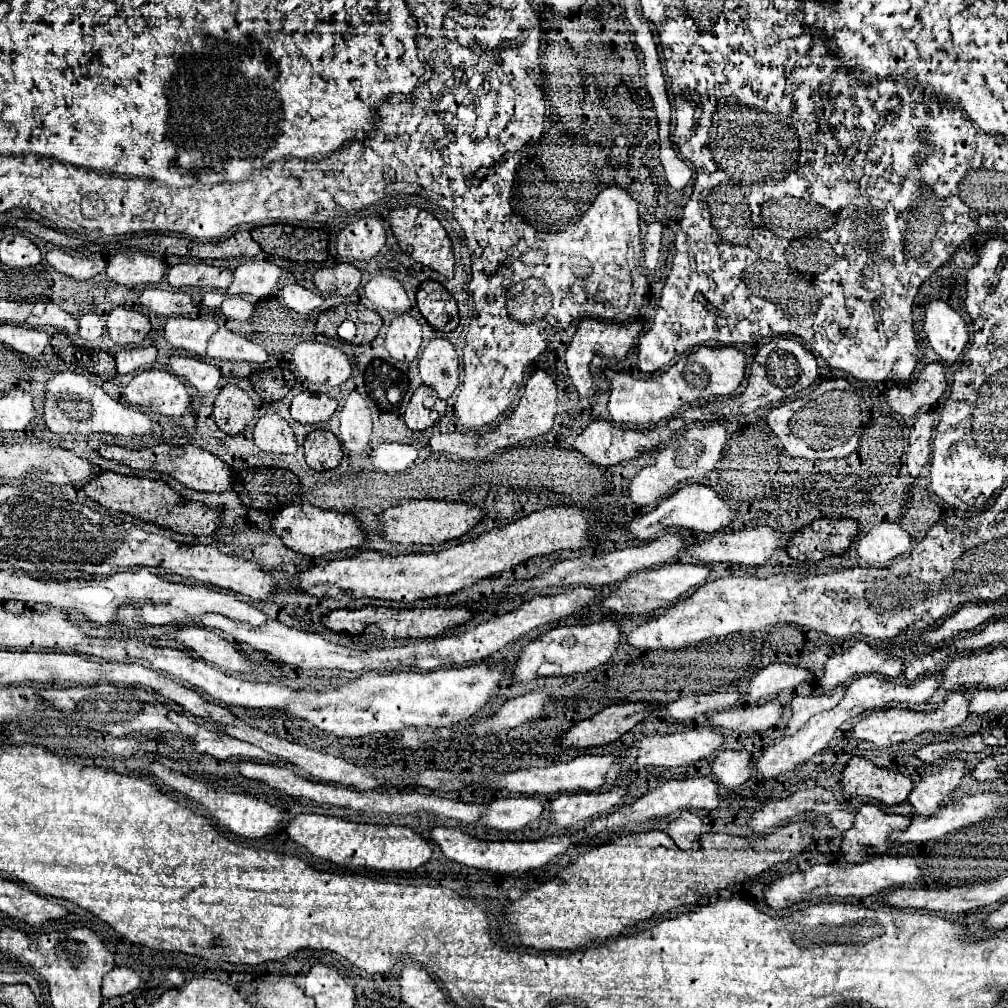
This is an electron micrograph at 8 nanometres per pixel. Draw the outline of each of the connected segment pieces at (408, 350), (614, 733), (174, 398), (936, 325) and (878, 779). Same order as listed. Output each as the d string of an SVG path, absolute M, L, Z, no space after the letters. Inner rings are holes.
M399 315L387 329L385 347L399 361L413 361L421 347L421 325L413 315Z
M623 703L611 705L601 713L593 715L591 719L575 723L571 729L561 733L559 747L563 749L589 749L589 747L603 747L617 741L625 735L633 725L643 721L653 705L647 703Z
M143 371L125 387L125 401L161 409L161 415L167 417L181 417L187 411L189 393L177 375L167 371Z
M931 301L925 309L925 335L943 363L952 365L969 341L965 319L945 301Z
M853 757L843 771L843 795L865 795L885 805L901 805L913 791L909 775L883 769L863 757Z

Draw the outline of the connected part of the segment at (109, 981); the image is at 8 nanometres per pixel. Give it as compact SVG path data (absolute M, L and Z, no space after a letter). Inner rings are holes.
M115 967L103 977L101 993L105 999L111 999L115 995L127 995L129 991L137 989L141 985L139 975L129 967Z

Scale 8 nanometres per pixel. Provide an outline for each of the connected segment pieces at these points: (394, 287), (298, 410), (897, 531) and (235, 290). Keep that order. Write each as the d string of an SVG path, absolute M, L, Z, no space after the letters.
M379 275L367 281L363 287L363 293L377 307L385 307L391 311L401 311L401 313L409 311L411 307L403 285L397 279L387 275Z
M301 391L293 397L291 403L291 417L299 423L323 423L327 421L337 409L337 401L325 393L311 393Z
M883 521L871 527L867 535L861 533L843 555L853 555L863 565L867 563L871 567L887 567L889 559L897 559L901 551L909 555L909 549L913 549L911 533L897 523Z
M247 259L233 271L233 283L227 287L229 295L269 295L281 277L281 269L271 261Z

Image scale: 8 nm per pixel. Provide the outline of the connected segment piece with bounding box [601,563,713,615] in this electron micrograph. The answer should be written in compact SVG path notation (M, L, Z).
M683 563L665 565L655 571L639 571L639 573L629 575L617 591L613 591L607 599L601 601L601 605L607 607L609 611L621 613L621 615L655 615L659 607L689 593L691 589L695 589L695 585L705 583L705 579L711 575L711 571L713 571L713 567L709 567L709 565L683 565Z

